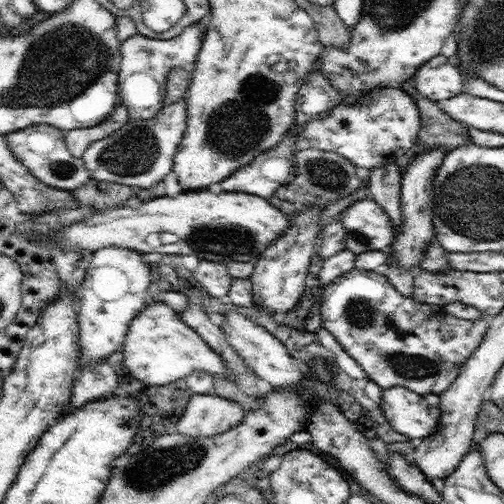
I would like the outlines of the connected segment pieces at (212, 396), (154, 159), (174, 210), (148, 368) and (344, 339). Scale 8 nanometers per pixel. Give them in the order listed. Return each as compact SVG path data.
M213 392L194 393L176 424L176 431L192 437L218 436L238 426L245 413L243 407L232 399L222 398Z
M186 96L171 105L164 105L154 117L144 119L128 119L122 128L114 131L106 138L98 139L86 147L82 160L90 171L90 178L122 184L154 187L172 172L174 156L186 130Z
M217 188L200 189L200 191L182 191L178 195L159 194L153 198L142 201L139 208L116 206L109 209L97 211L88 215L84 222L74 222L70 226L64 226L54 236L42 236L40 232L32 232L30 241L40 243L52 243L52 248L66 250L88 250L96 251L106 246L128 247L142 251L142 254L149 252L160 252L166 254L194 254L199 260L227 262L256 262L262 251L270 245L274 239L282 236L282 233L290 227L290 220L287 214L278 210L270 204L269 199L259 197L255 194L248 194L242 191L222 191Z
M158 300L143 307L138 315L134 315L122 345L122 354L127 372L136 380L152 386L170 384L174 380L183 379L195 370L232 378L222 356L216 354L216 351L212 350L188 323L182 321L179 313Z
M354 268L350 272L338 276L331 285L325 287L322 298L321 298L321 318L322 328L328 330L334 335L334 338L340 342L340 346L356 360L356 362L366 372L369 383L378 384L380 388L388 389L394 386L404 386L408 390L413 390L418 394L424 395L428 393L437 394L443 393L449 386L456 380L456 377L460 374L462 364L466 363L466 359L472 355L472 353L480 346L484 339L486 329L488 329L488 322L483 318L480 320L464 320L455 317L454 314L448 314L444 310L442 305L428 305L412 298L402 296L400 292L395 290L395 287L386 279L386 276L380 271L366 271Z

